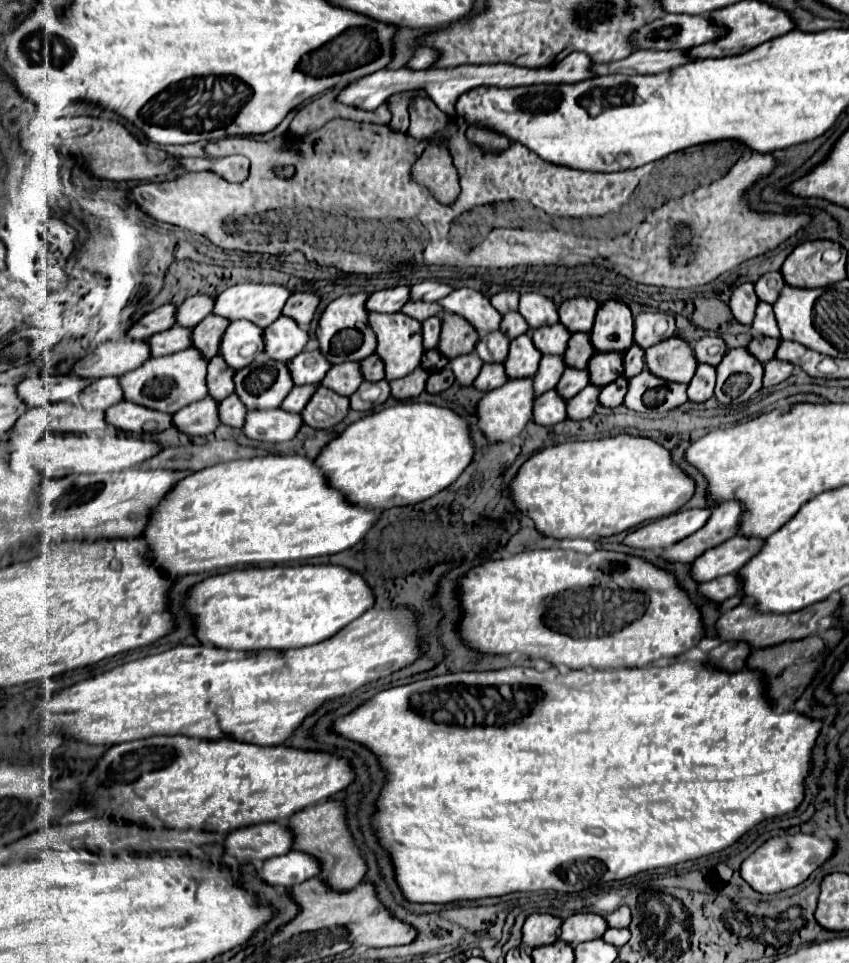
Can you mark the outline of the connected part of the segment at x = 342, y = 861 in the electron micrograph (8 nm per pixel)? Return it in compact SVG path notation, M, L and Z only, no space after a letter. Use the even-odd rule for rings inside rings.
M322 802L322 804L308 806L308 808L296 812L288 820L286 826L292 832L292 850L314 856L322 864L318 878L322 878L332 890L350 892L352 888L356 888L362 882L362 878L366 874L366 864L362 862L360 852L354 846L350 830L346 830L342 802Z

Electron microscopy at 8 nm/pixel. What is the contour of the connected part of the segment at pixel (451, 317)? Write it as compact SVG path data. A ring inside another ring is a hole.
M444 312L442 314L442 334L438 342L438 350L448 360L454 360L456 356L468 354L474 350L478 340L476 330L460 316Z

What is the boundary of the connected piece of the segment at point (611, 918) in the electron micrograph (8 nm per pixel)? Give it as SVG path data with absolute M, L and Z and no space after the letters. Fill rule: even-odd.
M620 906L618 910L614 910L612 914L606 916L606 924L610 928L628 928L632 916L630 916L630 908L628 906Z

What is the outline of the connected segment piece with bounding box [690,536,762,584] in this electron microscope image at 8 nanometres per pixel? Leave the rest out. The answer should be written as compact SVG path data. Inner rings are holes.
M734 536L716 548L706 550L690 564L690 578L694 582L708 582L718 576L736 574L754 554L758 554L762 540Z

